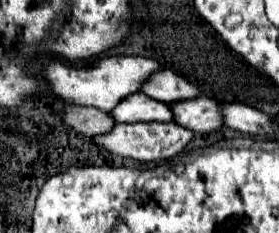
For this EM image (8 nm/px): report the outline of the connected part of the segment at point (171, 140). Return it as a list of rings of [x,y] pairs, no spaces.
[[[129,123],[129,125],[115,125],[115,129],[107,135],[99,135],[97,145],[105,147],[107,151],[121,155],[121,157],[131,157],[137,161],[157,161],[157,159],[169,159],[177,153],[181,153],[191,141],[195,133],[189,131],[187,127],[179,127],[179,123]]]

